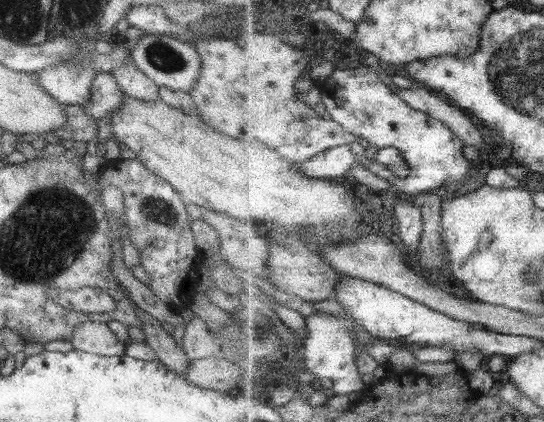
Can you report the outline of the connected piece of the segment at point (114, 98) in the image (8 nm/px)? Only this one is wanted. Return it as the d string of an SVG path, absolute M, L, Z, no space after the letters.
M99 74L93 79L92 96L87 104L83 104L85 113L93 119L101 118L114 112L123 104L126 94L111 74Z

